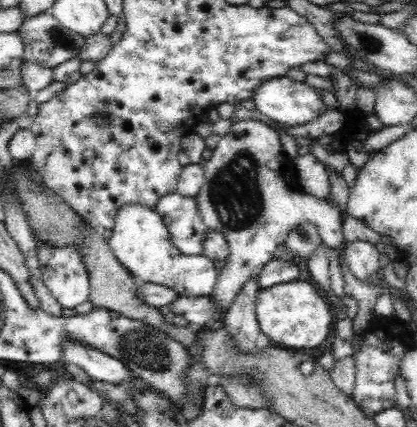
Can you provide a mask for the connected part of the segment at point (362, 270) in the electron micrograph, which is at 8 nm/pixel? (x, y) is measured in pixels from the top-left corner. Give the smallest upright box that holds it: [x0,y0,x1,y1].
[345,241,381,282]

